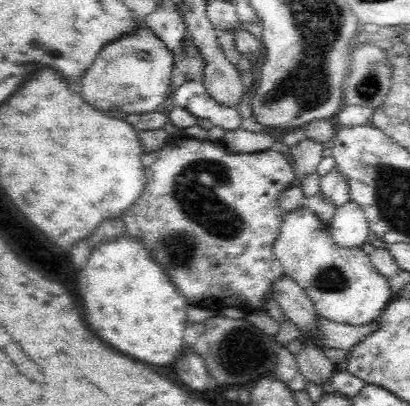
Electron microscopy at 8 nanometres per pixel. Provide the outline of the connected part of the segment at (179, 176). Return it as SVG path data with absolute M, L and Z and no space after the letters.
M183 135L169 139L167 145L157 151L143 153L142 164L145 170L146 184L139 199L125 210L123 218L126 234L139 237L139 242L145 244L145 248L151 252L155 262L163 267L170 282L175 285L179 294L183 295L188 304L201 305L213 311L219 311L225 307L240 308L247 312L264 309L269 299L272 299L274 284L284 277L284 270L272 250L274 242L280 235L283 217L287 214L287 211L279 205L279 195L293 184L296 176L295 170L285 155L273 151L271 148L255 153L231 153L221 141L200 140Z

